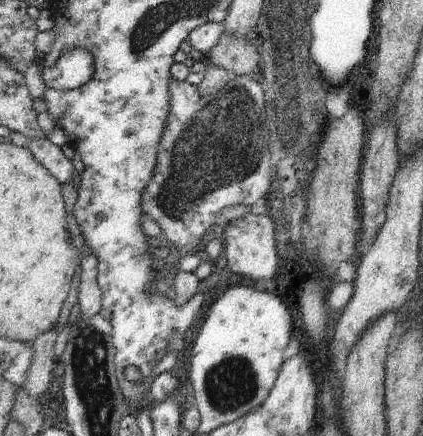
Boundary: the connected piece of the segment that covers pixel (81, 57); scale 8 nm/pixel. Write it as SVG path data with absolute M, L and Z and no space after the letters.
M66 47L51 67L42 64L41 77L47 89L70 92L84 86L93 76L93 56L86 49Z

